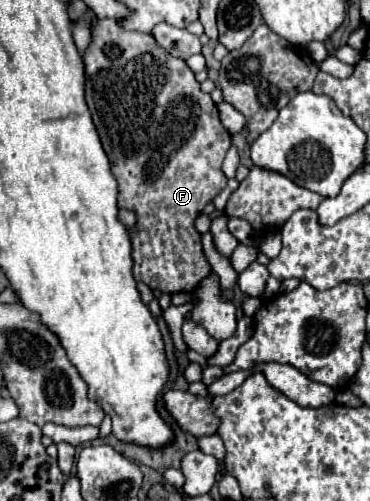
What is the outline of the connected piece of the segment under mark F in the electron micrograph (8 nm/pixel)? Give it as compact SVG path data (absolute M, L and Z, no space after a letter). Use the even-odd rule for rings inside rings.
M114 19L96 21L90 47L84 55L84 65L86 103L110 159L112 175L120 185L118 207L138 215L132 233L134 277L150 289L160 289L164 293L192 293L198 283L212 273L202 251L200 233L194 229L194 221L228 181L222 173L222 161L232 139L220 123L216 103L208 93L202 93L200 83L184 59L164 51L152 35L126 31Z

